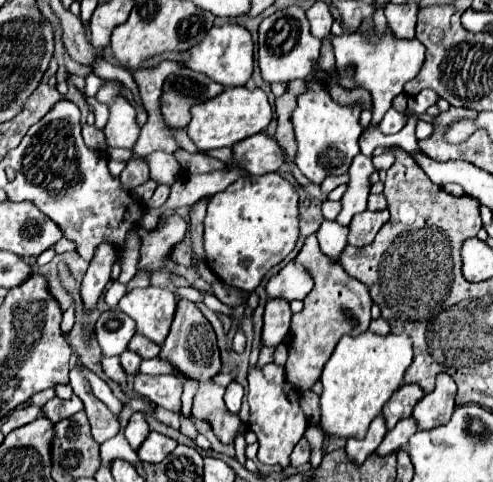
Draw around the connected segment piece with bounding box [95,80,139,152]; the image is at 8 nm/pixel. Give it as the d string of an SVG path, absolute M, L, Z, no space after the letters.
M105 80L101 92L97 92L97 100L107 104L109 108L109 122L105 126L107 144L113 148L127 148L133 152L139 126L135 122L135 108L133 104L121 94L123 84L117 80Z

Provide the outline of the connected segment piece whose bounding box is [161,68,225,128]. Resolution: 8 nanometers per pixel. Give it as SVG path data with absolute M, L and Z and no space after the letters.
M181 68L169 74L163 82L161 94L161 114L165 118L165 124L169 128L185 128L191 120L189 108L193 104L201 104L209 98L215 98L223 90L225 86L189 68Z

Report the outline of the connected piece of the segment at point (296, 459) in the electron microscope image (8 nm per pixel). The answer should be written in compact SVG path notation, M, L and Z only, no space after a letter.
M301 438L291 454L291 466L301 466L305 462L309 462L309 456L311 456L311 448L309 448L309 442L305 438Z

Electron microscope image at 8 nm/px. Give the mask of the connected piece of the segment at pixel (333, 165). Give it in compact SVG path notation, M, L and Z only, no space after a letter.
M309 82L309 92L297 98L297 108L291 116L297 134L297 168L303 176L315 184L321 184L325 176L341 176L349 170L351 160L359 154L359 136L363 128L359 126L359 106L339 106L325 92L325 84Z

